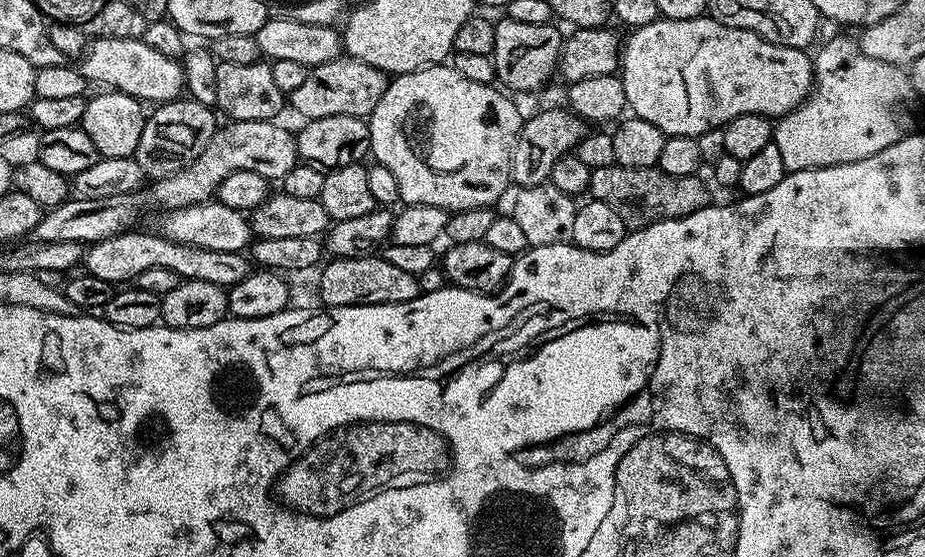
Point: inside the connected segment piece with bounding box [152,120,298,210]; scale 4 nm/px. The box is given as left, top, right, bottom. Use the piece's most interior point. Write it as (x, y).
(267, 148)

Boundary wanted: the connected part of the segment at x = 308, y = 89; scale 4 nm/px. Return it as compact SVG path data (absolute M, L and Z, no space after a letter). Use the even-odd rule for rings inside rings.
M341 54L334 62L322 62L322 66L308 70L302 86L290 94L290 108L304 120L334 118L334 114L367 118L372 115L374 106L378 106L378 98L386 94L389 79L389 73Z

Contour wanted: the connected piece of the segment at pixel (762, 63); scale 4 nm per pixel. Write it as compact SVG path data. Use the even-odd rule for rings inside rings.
M707 14L685 20L661 18L650 22L650 26L633 28L627 35L618 75L626 90L628 108L635 119L658 126L665 137L701 136L706 130L723 128L738 114L779 118L793 112L812 91L813 57L807 51L782 48L750 30L726 26Z

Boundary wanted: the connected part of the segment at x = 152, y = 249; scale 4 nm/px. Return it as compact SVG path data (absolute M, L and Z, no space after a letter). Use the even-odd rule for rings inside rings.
M136 231L119 232L110 238L102 238L87 245L82 261L83 271L94 274L94 278L102 278L114 286L124 286L135 281L136 276L145 273L146 270L162 267L172 270L181 280L214 282L214 286L225 290L242 282L242 278L246 278L250 271L250 260L244 252L202 250L198 246L167 240L165 236L156 232L152 234Z

